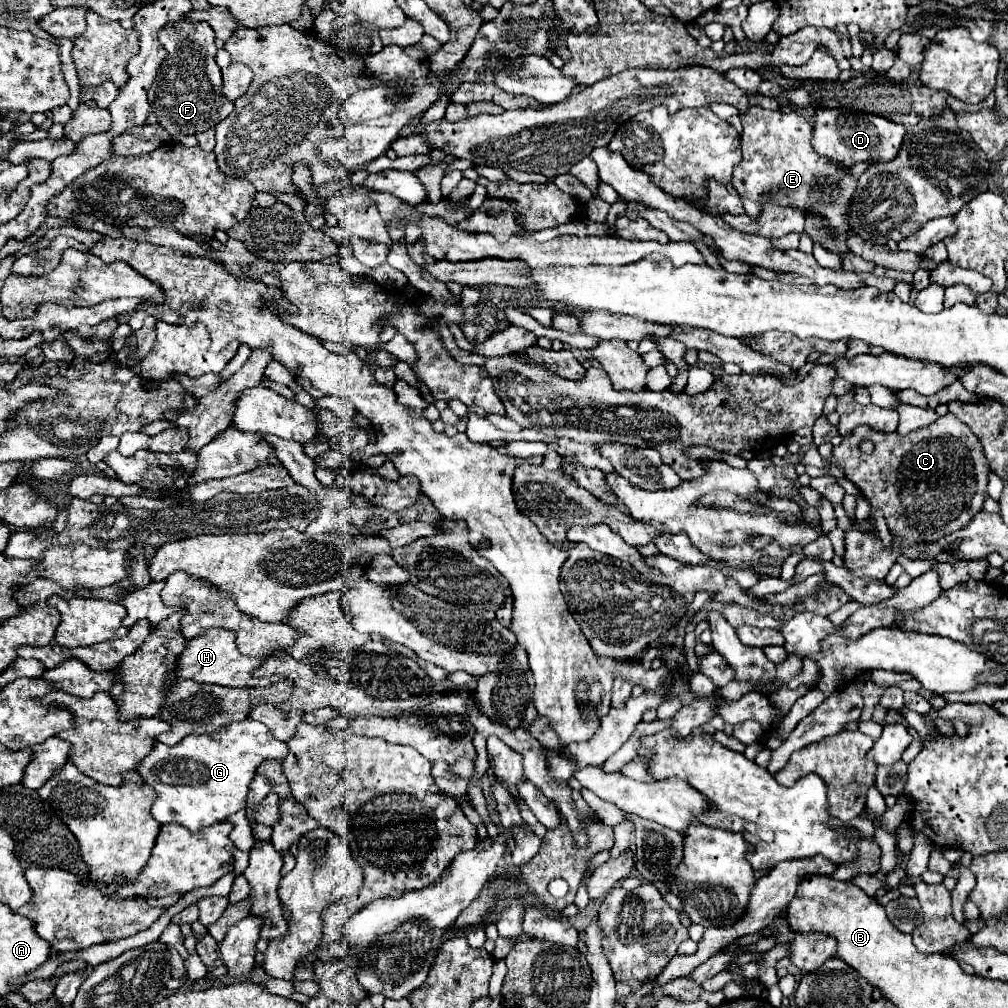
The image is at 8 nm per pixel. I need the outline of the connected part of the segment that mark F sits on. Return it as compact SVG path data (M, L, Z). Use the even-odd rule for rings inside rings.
M176 21L168 31L160 31L160 43L168 51L168 59L148 89L148 103L158 117L158 125L172 135L196 135L214 129L234 109L232 101L222 95L222 73L214 61L214 39L208 23Z

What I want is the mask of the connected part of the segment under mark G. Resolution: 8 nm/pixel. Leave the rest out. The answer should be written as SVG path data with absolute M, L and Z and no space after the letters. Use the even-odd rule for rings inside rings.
M244 719L220 727L214 733L186 735L172 747L156 743L150 755L136 765L136 771L158 795L152 803L152 817L158 823L180 823L190 831L198 831L226 821L232 813L244 809L248 785L260 761L282 761L288 753L286 749L286 743L274 739L268 727L252 719Z

